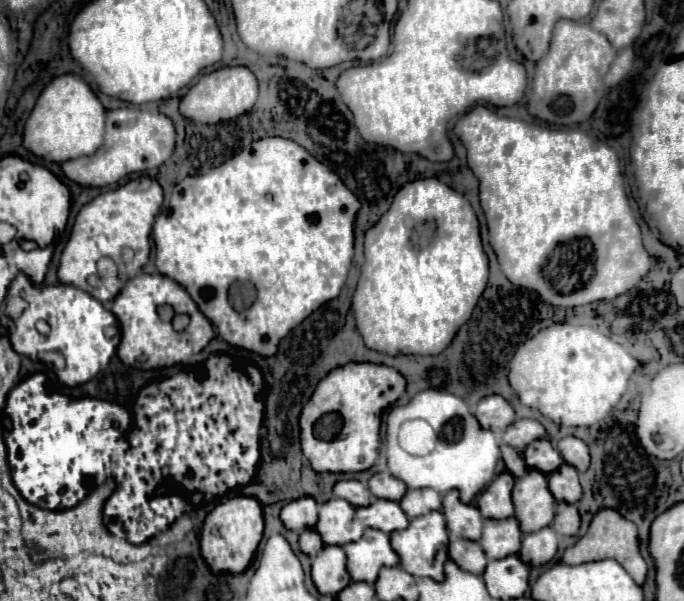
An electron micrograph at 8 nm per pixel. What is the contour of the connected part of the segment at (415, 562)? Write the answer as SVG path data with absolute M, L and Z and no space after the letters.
M430 512L428 516L418 516L410 522L404 532L392 536L392 548L400 552L400 564L406 572L414 576L430 576L434 580L444 580L444 562L448 560L448 530L442 512Z

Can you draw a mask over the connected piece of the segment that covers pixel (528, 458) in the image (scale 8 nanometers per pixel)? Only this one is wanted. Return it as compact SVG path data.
M534 440L532 444L528 444L524 448L524 462L528 468L536 468L544 474L556 472L556 468L560 468L560 464L564 464L560 452L546 440Z

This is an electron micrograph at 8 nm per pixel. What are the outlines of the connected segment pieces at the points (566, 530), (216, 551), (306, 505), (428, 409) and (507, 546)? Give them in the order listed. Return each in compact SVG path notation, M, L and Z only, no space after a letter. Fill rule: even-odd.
M560 502L556 508L552 528L556 528L556 532L562 536L574 536L580 528L580 514L576 506Z
M236 496L218 504L204 520L200 548L206 564L212 572L244 572L254 558L254 552L264 534L264 518L262 506L252 496ZM234 502L234 504L230 504Z
M304 496L298 500L288 502L282 508L280 514L284 526L292 532L304 532L304 528L314 528L316 520L318 520L318 504L314 498Z
M418 392L406 406L394 406L388 414L388 470L394 476L400 476L400 480L404 480L408 488L434 488L440 494L456 488L460 492L460 500L468 504L494 478L498 458L500 448L494 434L480 428L478 420L470 414L466 402L450 392Z
M510 516L508 520L496 520L484 524L480 546L484 548L490 560L498 560L510 556L512 552L518 552L520 542L522 542L522 532L514 516Z

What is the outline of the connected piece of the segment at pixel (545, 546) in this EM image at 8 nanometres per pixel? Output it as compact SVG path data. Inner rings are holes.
M548 526L536 534L524 536L520 558L530 566L540 566L540 564L546 564L546 560L554 558L556 552L558 552L558 540L556 540L556 534L550 534L550 526ZM538 558L544 558L544 560L540 562Z

